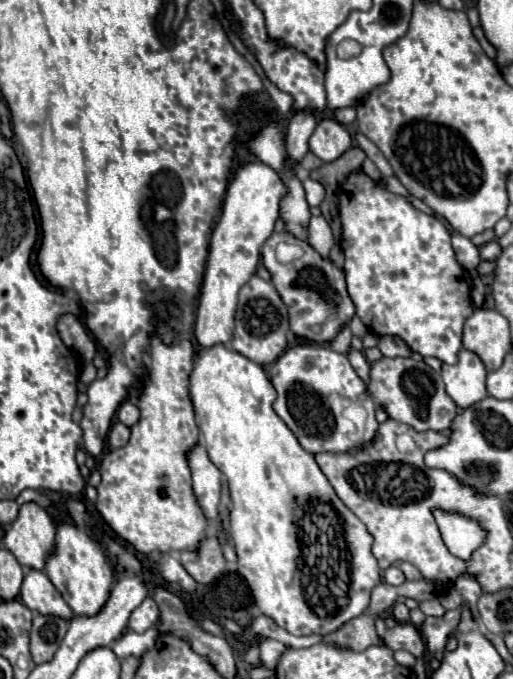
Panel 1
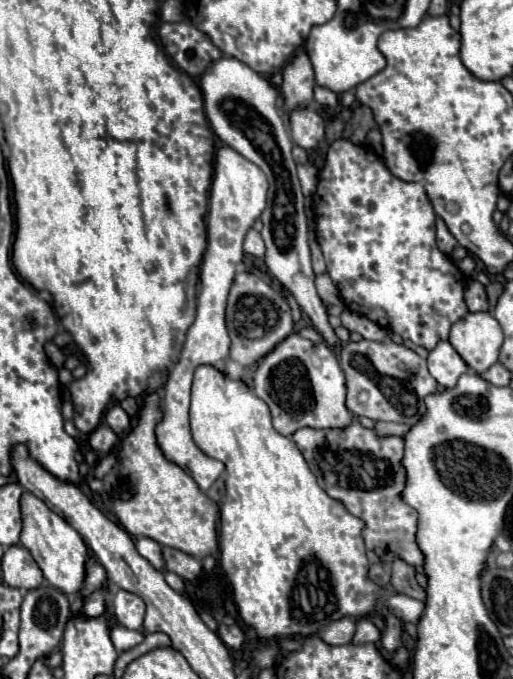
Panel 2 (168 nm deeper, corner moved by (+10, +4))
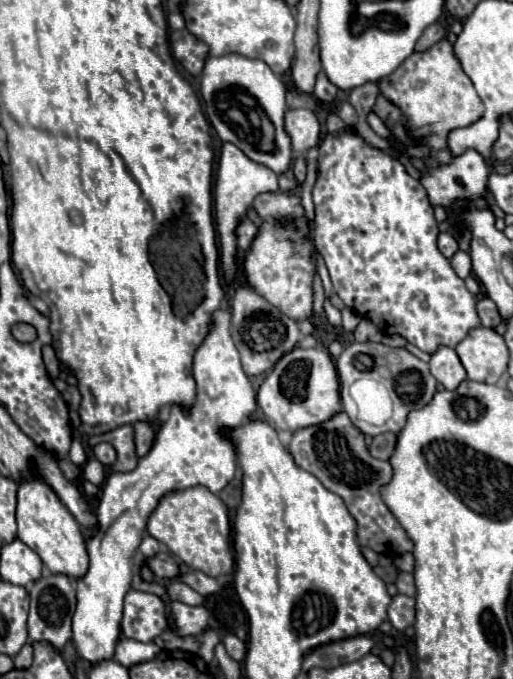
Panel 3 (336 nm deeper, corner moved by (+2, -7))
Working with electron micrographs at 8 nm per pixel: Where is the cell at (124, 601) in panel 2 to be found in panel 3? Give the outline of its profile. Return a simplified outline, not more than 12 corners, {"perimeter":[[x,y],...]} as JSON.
{"perimeter":[[131,589],[121,631],[153,641],[167,627],[157,595]]}

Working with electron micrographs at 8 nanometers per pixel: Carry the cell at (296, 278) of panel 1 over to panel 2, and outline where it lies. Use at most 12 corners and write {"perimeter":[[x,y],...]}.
{"perimeter":[[257,230],[245,234],[243,250],[265,256],[265,244]]}

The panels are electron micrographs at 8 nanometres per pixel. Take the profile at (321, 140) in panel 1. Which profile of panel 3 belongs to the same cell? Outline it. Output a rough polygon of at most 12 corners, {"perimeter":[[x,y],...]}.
{"perimeter":[[289,109],[285,129],[297,155],[321,143],[321,125],[309,109]]}

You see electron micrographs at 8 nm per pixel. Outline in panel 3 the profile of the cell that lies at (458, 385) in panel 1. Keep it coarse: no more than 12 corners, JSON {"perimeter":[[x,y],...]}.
{"perimeter":[[455,349],[431,355],[433,377],[449,391],[467,379]]}

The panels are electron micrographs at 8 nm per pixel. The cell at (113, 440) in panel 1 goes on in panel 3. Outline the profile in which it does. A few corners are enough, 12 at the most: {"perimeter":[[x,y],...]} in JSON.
{"perimeter":[[109,443],[95,445],[93,453],[105,467],[115,463]]}

